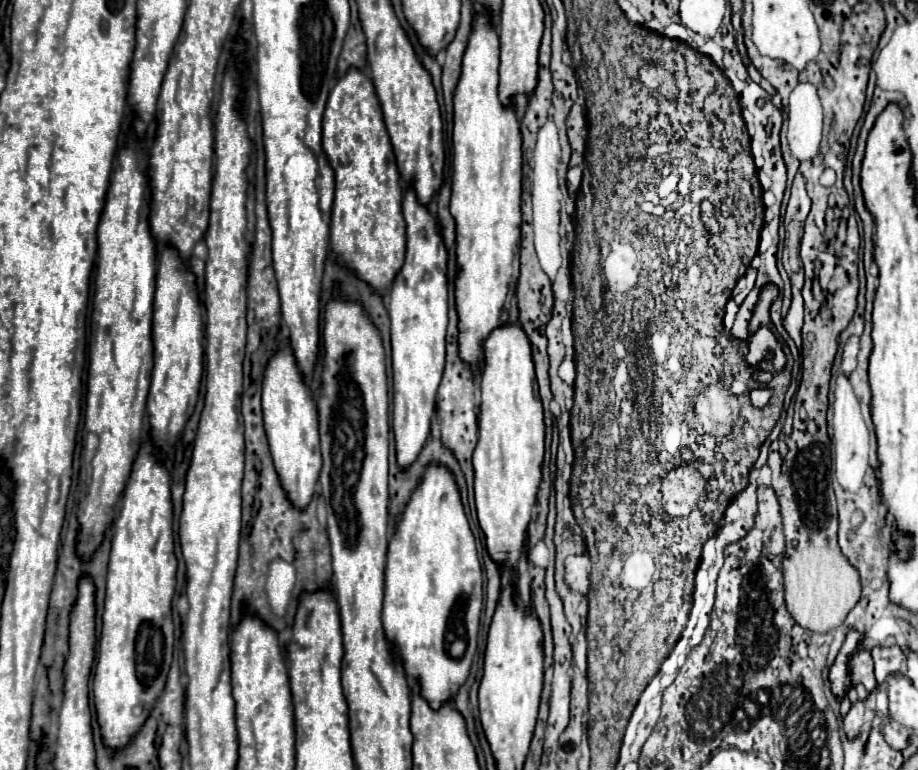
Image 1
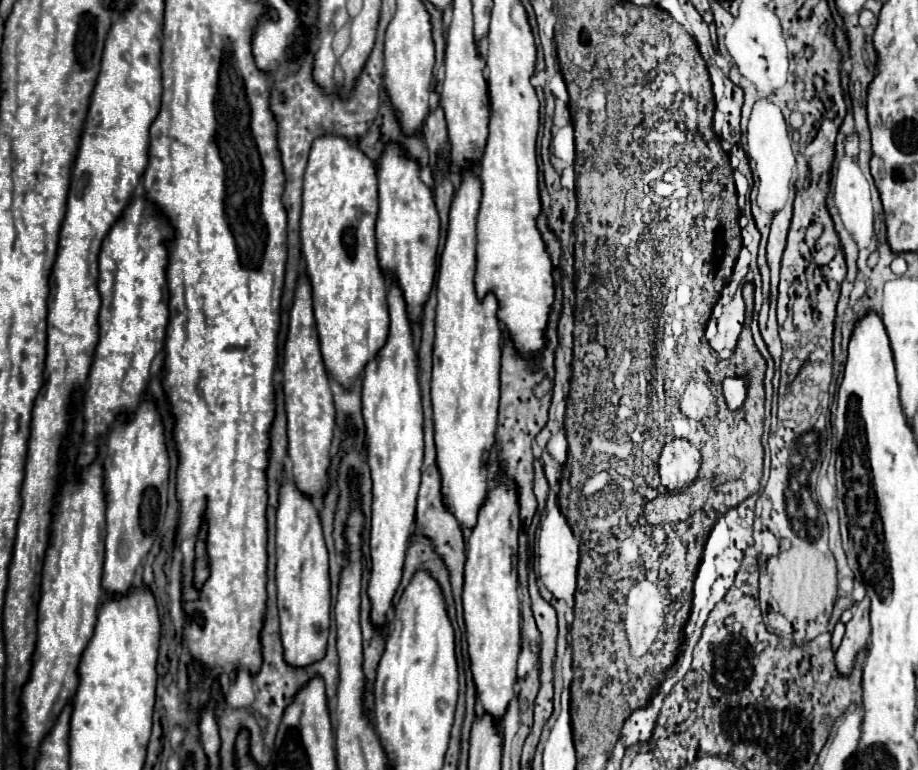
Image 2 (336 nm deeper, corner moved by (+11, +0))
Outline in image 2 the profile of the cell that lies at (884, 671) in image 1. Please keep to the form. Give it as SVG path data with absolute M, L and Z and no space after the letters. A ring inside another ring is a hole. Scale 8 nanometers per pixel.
M867 596L853 606L853 618L847 622L847 632L843 636L843 642L835 654L837 668L841 674L849 674L855 662L855 656L861 648L867 646L871 634L869 626L869 600Z

